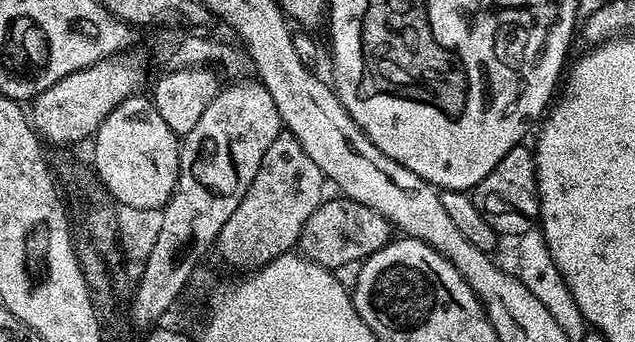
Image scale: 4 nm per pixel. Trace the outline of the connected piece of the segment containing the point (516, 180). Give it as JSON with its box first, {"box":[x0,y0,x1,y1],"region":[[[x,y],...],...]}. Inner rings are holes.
{"box":[470,146,540,236],"region":[[[521,146],[510,150],[482,182],[471,189],[470,195],[474,206],[478,206],[478,214],[490,222],[490,226],[500,236],[521,236],[531,228],[537,227],[540,218],[540,195],[536,181],[536,158],[533,149]]]}

